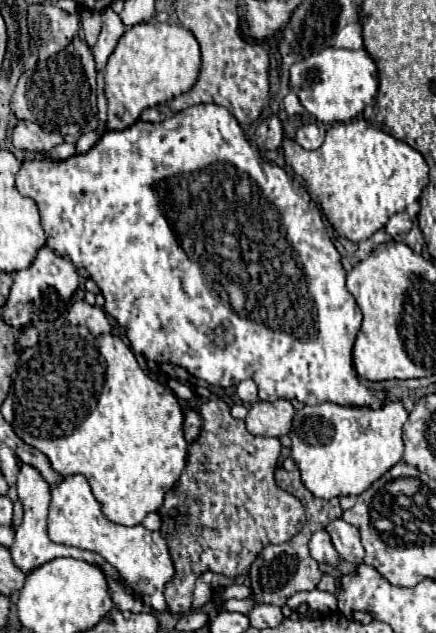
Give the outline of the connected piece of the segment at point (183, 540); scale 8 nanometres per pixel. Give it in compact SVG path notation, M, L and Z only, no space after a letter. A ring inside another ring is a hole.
M207 400L199 408L199 416L203 420L201 432L189 444L183 478L167 492L163 506L157 510L175 564L175 576L165 588L167 612L175 616L189 614L195 580L203 572L211 570L229 578L247 574L255 556L267 544L291 540L305 524L303 504L281 490L273 478L281 442L249 434L245 422L231 416L225 400ZM209 472L211 488L215 488L213 508L201 498L201 488L209 488Z

